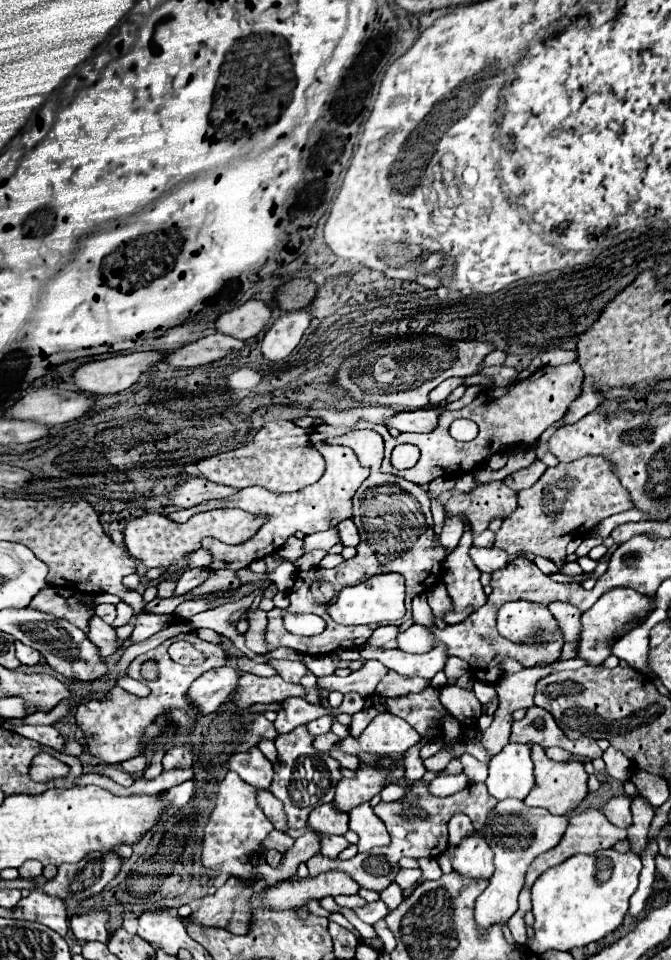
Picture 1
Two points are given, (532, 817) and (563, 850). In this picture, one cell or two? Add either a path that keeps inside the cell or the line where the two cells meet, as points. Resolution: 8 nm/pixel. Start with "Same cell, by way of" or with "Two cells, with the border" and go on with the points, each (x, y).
Two cells, with the border (525, 885), (525, 875), (530, 864), (540, 854), (551, 850), (560, 843), (562, 836), (564, 836), (568, 829), (568, 816)

